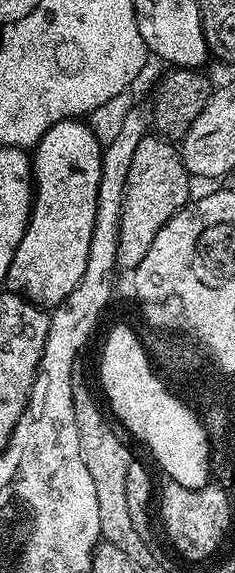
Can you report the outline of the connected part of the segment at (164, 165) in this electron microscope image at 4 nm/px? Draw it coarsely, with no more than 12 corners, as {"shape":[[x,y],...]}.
{"shape":[[178,145],[135,146],[119,222],[119,264],[143,262],[155,234],[190,203]]}

